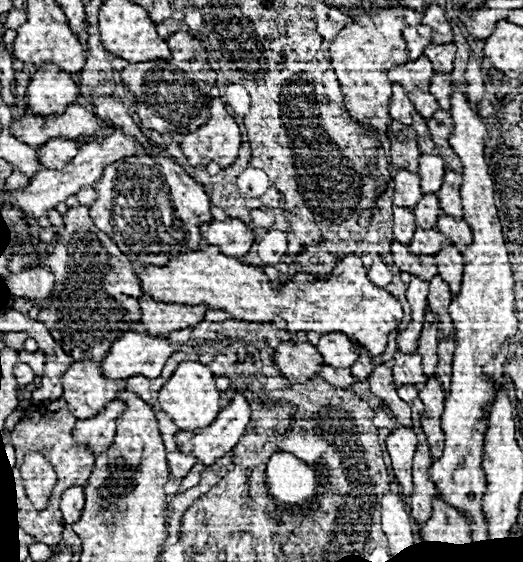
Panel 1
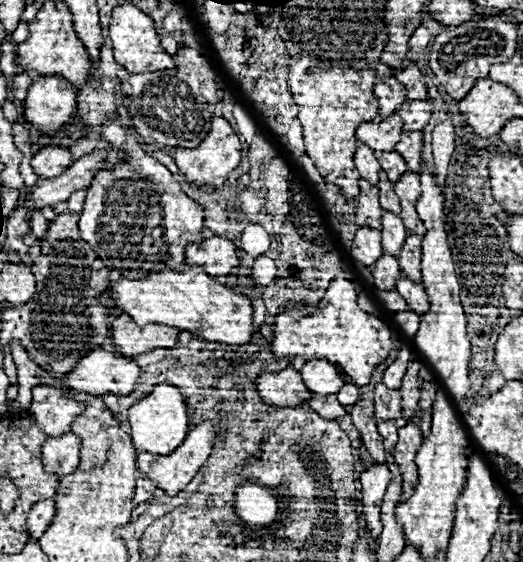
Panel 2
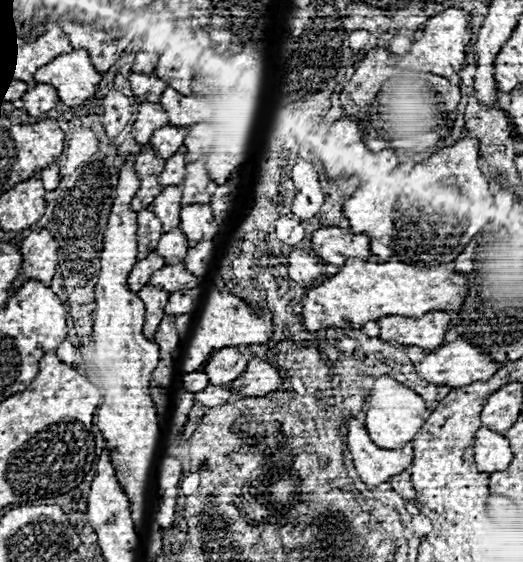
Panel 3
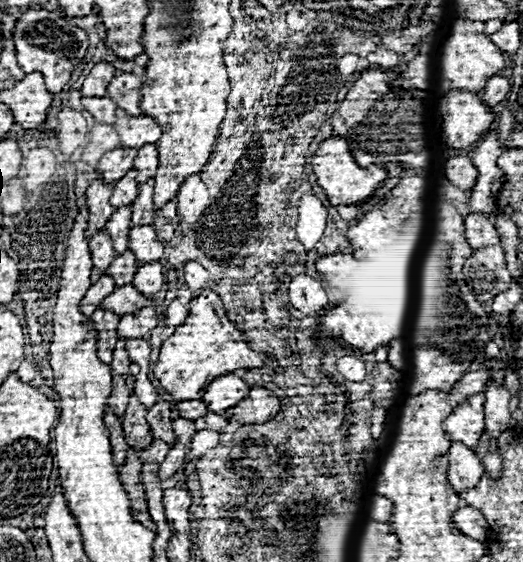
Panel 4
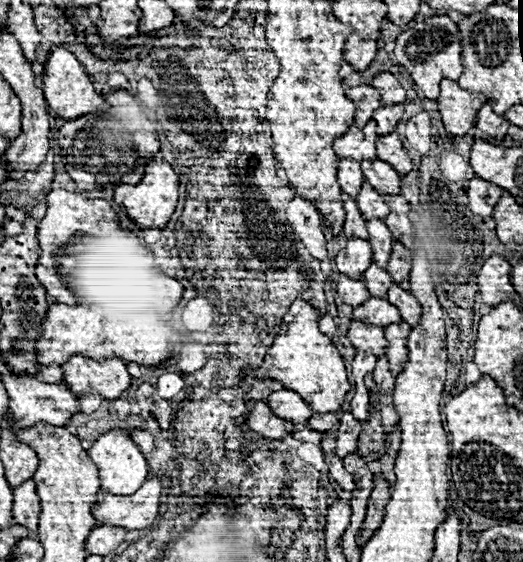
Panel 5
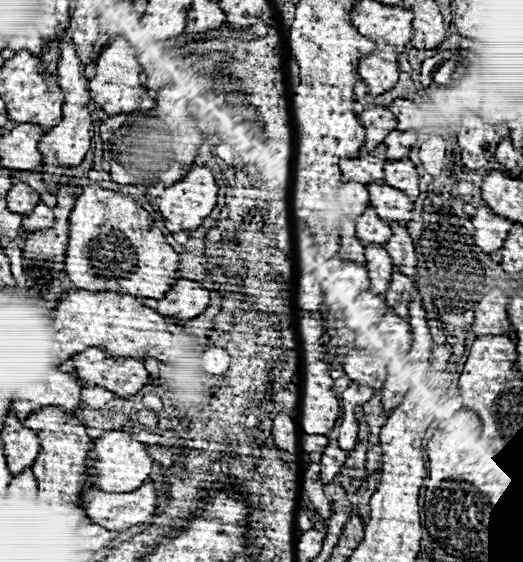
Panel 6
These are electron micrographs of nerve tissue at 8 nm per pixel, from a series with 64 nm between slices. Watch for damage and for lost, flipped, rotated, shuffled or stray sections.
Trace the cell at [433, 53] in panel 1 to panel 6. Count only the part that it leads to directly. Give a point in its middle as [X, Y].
[400, 142]

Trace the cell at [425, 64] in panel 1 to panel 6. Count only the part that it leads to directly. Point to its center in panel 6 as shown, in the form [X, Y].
[368, 169]

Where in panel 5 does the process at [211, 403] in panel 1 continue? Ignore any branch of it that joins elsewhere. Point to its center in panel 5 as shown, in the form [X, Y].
[122, 468]

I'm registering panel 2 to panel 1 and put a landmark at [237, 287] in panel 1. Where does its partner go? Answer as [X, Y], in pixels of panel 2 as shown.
[221, 308]

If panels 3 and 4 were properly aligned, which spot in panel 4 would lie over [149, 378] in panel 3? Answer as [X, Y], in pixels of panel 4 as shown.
[103, 396]

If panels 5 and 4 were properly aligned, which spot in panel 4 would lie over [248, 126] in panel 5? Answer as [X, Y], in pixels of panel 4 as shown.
[246, 112]

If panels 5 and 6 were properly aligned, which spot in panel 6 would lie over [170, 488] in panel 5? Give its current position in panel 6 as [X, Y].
[175, 488]

